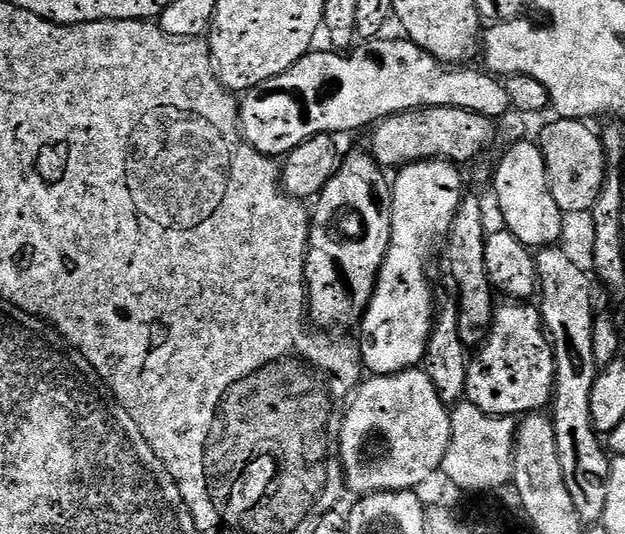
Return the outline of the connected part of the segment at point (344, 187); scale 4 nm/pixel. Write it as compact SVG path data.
M367 151L349 156L347 153L315 204L316 209L310 212L308 261L304 264L306 312L317 329L355 329L372 301L372 291L392 241L389 173Z

